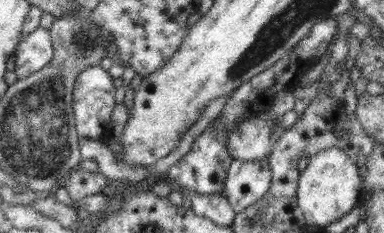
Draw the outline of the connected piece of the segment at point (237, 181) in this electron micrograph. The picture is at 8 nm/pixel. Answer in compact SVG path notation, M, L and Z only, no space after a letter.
M234 158L227 171L223 197L234 211L244 211L268 193L272 176L268 160Z

